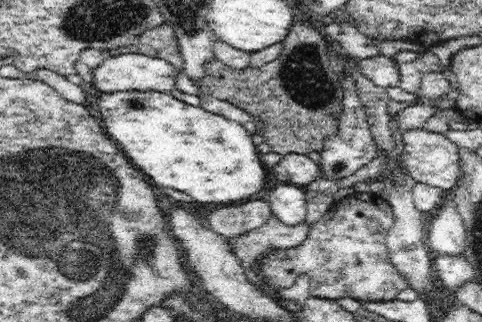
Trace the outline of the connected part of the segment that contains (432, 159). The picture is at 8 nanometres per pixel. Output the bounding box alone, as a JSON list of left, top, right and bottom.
[400,128,462,193]

